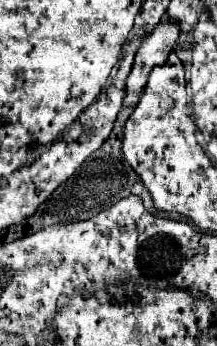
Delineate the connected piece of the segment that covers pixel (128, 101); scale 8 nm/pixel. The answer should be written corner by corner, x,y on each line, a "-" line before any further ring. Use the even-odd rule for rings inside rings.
163,16
159,26
155,26
155,30
143,40
143,44
135,56
135,66
127,78
127,96
123,102
125,108
137,106
137,102
143,94
143,88
147,84
149,72
153,70
153,66
167,62
177,38
179,38
179,32
181,32
181,28
179,28
177,20

